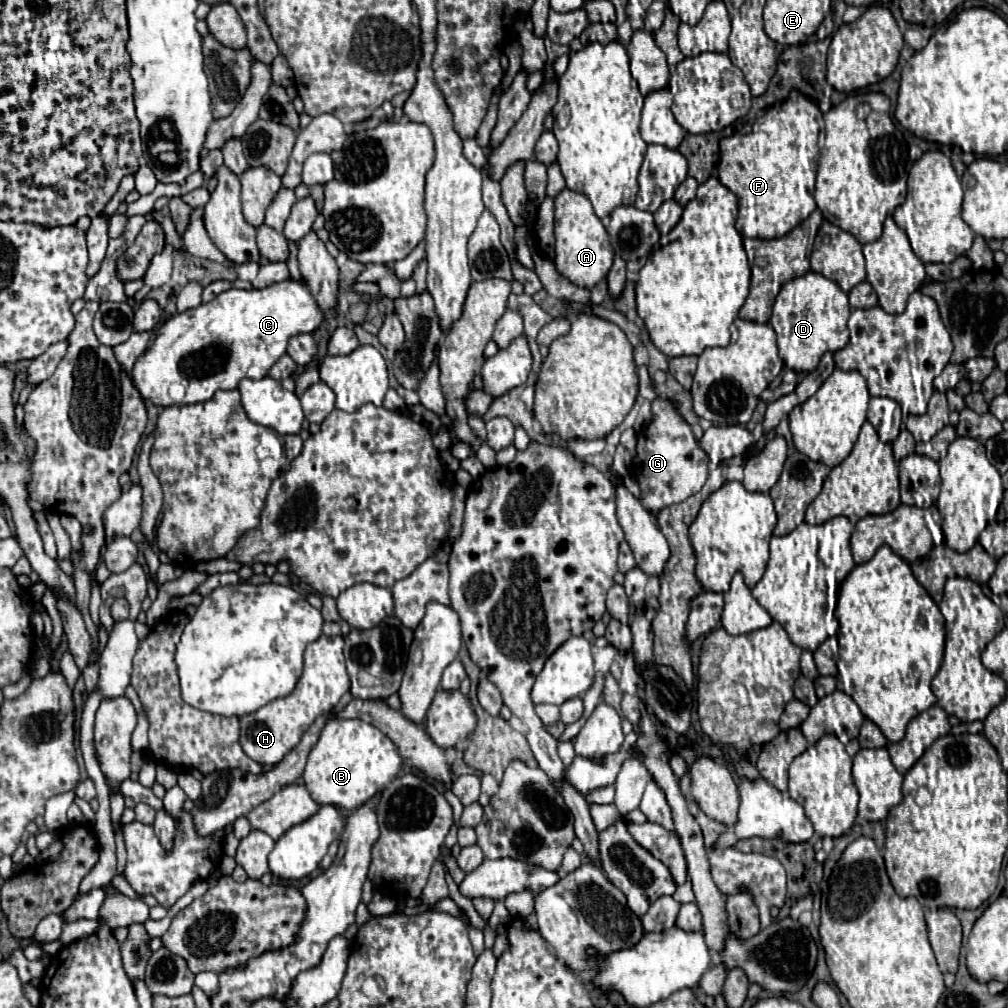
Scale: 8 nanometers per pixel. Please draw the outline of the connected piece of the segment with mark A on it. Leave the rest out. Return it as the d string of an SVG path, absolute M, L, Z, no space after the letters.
M563 189L555 199L555 269L569 279L573 285L583 289L593 289L603 281L613 263L613 249L609 245L609 235L593 213L591 201L571 189Z

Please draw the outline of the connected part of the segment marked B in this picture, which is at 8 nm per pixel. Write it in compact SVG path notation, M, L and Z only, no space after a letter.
M331 719L325 723L319 741L311 747L303 785L315 803L329 803L351 811L393 781L401 767L403 763L395 745L377 727L359 719Z

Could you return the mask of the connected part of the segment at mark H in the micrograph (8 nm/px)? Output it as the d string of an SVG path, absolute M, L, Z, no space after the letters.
M321 635L317 641L309 643L305 649L305 665L303 673L295 685L295 689L281 699L275 699L261 707L255 713L239 717L241 733L239 743L243 751L257 763L265 767L277 765L301 739L303 731L319 717L329 713L341 699L343 693L349 691L349 675L345 669L343 637L327 637Z

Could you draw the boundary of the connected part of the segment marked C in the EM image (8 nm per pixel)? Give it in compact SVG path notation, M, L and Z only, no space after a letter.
M281 281L265 289L251 291L231 287L229 291L223 291L219 297L205 305L169 317L161 325L161 331L153 337L145 353L135 361L131 371L133 385L145 401L151 401L157 407L179 407L209 401L217 389L235 389L237 383L245 377L265 377L271 365L285 353L287 339L297 333L313 333L323 323L323 319L325 315L315 305L303 281Z

